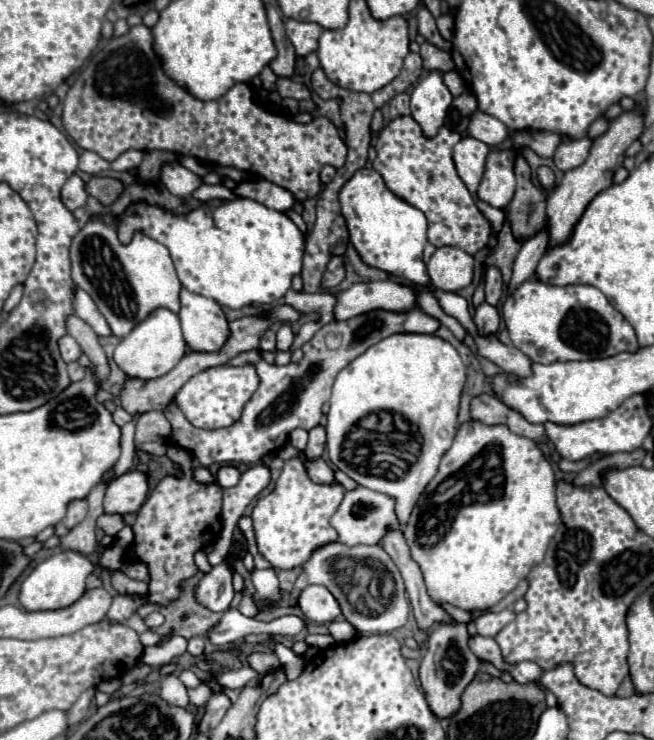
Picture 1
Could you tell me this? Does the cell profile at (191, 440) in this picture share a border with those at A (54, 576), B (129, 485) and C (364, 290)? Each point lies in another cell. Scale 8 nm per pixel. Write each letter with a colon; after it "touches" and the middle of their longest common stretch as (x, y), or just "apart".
A: apart
B: apart
C: touches (378, 309)

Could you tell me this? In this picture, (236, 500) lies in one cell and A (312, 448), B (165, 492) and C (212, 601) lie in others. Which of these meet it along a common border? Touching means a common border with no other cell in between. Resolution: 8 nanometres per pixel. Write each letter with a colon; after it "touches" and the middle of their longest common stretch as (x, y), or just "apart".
A: apart
B: touches (220, 517)
C: touches (227, 555)

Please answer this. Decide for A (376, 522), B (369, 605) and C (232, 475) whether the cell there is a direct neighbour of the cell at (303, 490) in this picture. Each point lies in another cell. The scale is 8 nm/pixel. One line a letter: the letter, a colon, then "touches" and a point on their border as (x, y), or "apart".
A: touches (332, 516)
B: touches (316, 550)
C: apart

